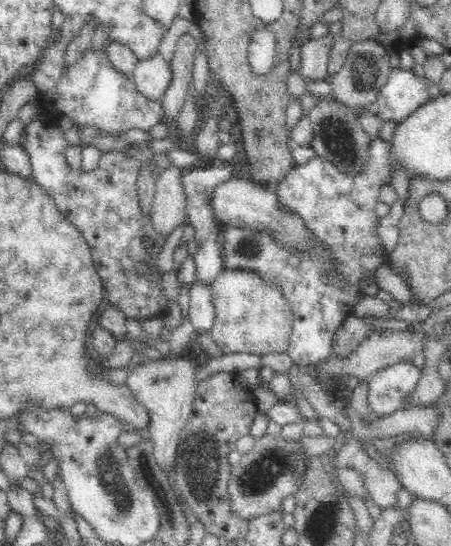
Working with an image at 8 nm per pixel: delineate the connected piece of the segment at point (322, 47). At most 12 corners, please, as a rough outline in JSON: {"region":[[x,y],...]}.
{"region":[[336,37],[308,39],[300,76],[325,80]]}

